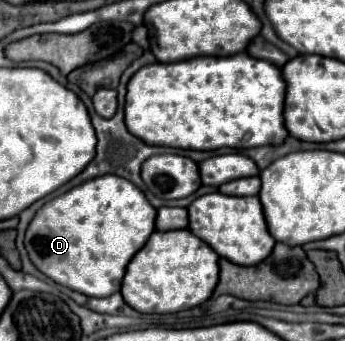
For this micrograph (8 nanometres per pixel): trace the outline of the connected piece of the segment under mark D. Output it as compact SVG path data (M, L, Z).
M103 175L47 201L29 223L25 249L33 265L55 283L87 297L117 293L131 257L155 231L155 207L139 187L117 175Z

